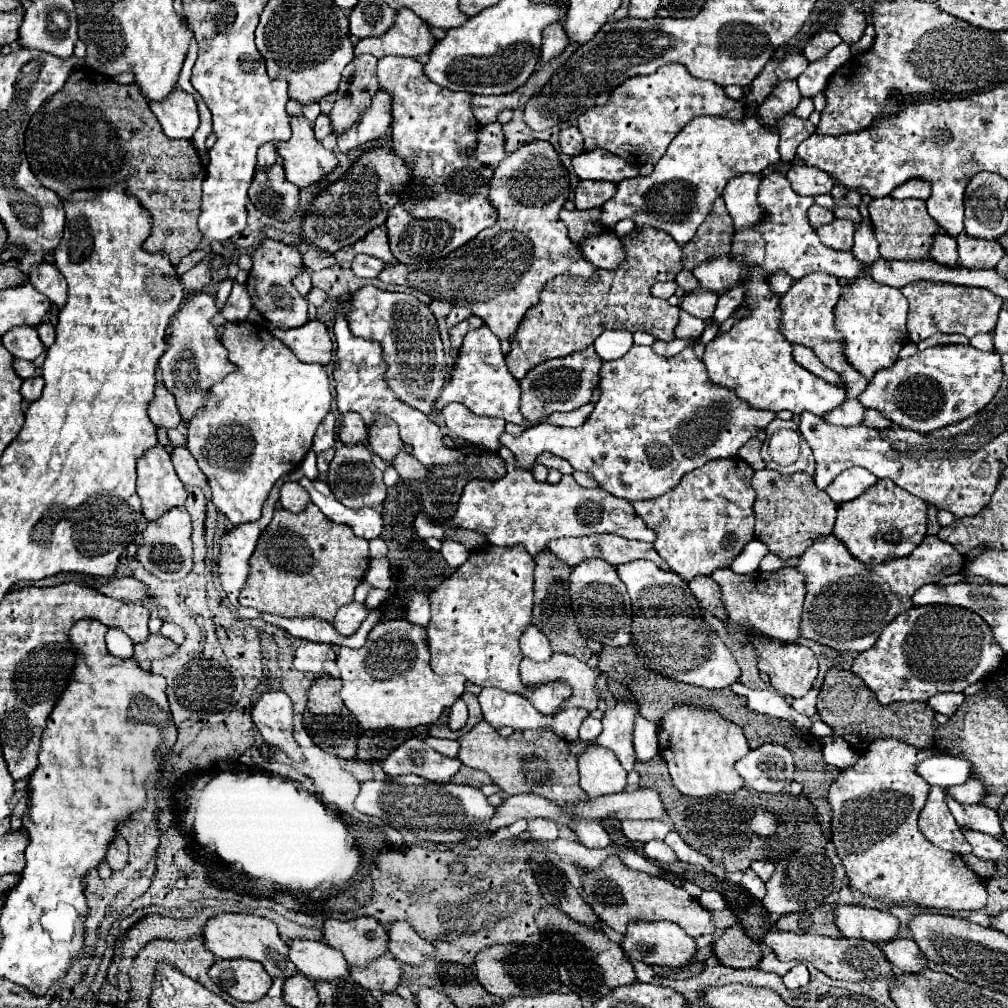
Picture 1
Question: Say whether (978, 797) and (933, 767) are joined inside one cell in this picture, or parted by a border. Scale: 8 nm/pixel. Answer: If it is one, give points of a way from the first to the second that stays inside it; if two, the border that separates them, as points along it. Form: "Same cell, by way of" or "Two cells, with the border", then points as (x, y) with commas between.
Two cells, with the border (946, 791), (948, 788), (956, 787), (960, 784), (965, 784), (969, 779), (975, 777)

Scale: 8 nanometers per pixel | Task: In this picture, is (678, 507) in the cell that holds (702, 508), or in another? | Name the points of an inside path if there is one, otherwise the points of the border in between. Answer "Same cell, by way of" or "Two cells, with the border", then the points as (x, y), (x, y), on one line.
Same cell, by way of (690, 505)

